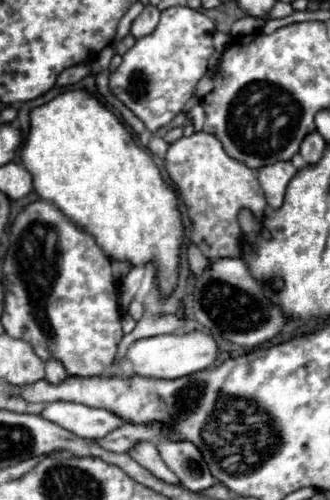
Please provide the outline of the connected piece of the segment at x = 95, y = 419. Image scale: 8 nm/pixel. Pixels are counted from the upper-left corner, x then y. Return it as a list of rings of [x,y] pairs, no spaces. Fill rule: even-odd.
[[[51,402],[45,404],[41,410],[41,416],[49,422],[55,422],[63,426],[65,430],[81,436],[81,438],[93,438],[99,440],[107,432],[119,428],[123,420],[107,410],[101,408],[89,408],[83,404],[73,402]]]

